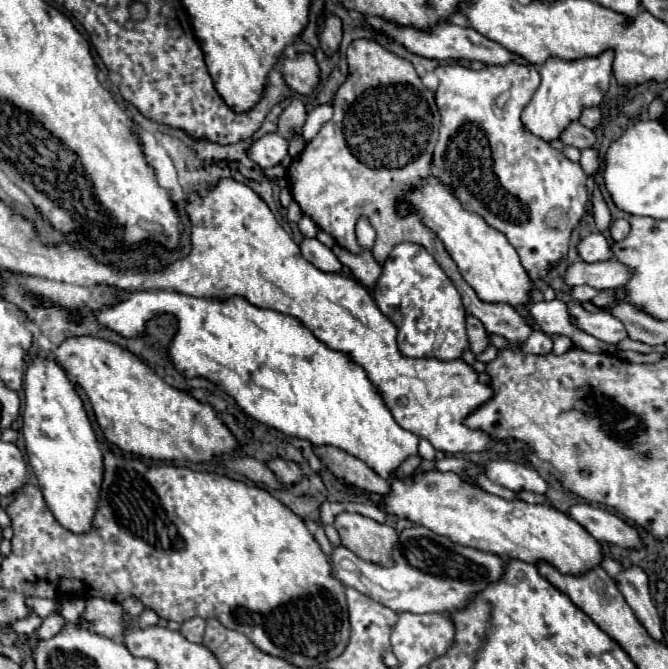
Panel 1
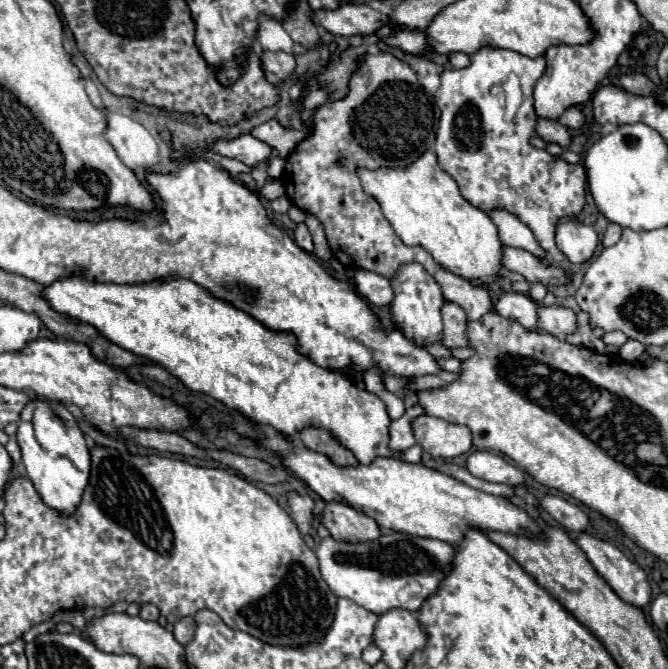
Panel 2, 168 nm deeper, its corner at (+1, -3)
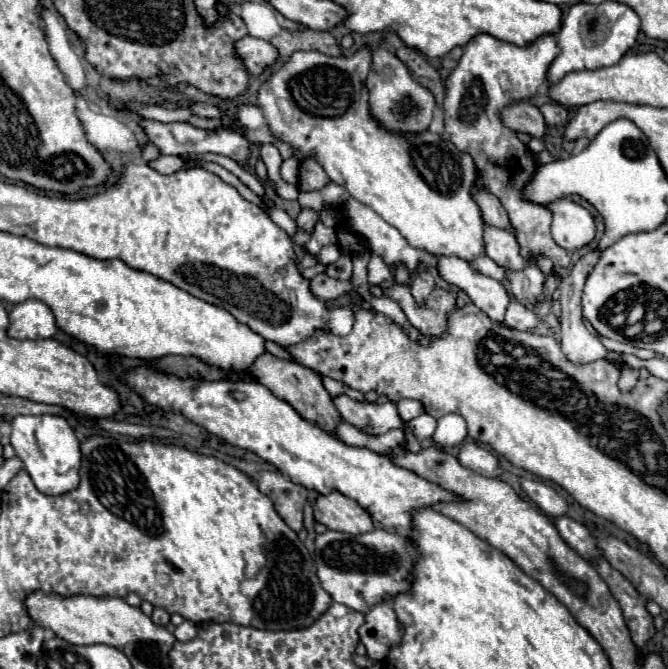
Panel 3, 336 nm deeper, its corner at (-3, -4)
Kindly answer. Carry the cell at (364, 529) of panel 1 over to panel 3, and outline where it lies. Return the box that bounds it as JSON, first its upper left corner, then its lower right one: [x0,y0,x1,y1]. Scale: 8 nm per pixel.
[314,495,374,535]

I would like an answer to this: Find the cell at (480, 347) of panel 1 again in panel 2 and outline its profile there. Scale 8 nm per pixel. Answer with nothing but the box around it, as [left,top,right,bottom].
[440,302,466,348]

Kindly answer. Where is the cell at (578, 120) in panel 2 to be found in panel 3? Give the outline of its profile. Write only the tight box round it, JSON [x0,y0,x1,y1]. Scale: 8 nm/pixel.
[540,103,568,127]

